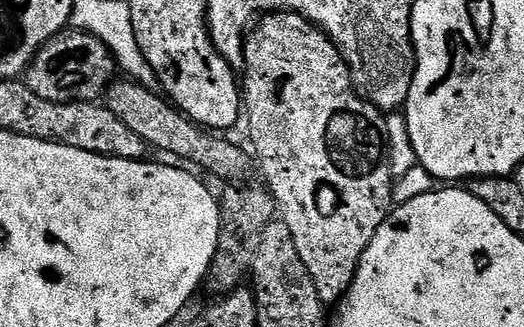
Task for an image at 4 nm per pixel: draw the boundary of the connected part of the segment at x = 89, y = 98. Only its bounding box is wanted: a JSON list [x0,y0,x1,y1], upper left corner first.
[26,31,117,102]

